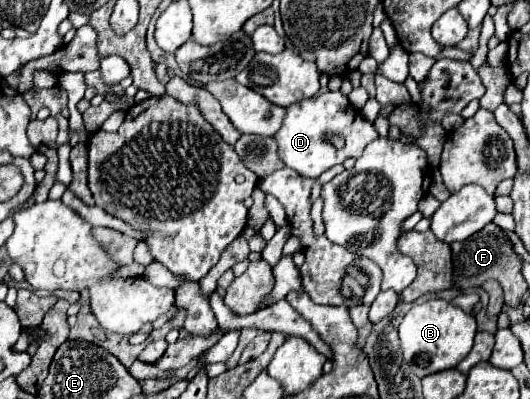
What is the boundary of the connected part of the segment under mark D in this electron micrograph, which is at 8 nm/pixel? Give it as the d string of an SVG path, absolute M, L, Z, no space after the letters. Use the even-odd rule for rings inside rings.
M326 91L320 97L302 99L302 101L290 105L286 111L286 119L274 139L278 141L278 155L286 167L298 171L302 177L316 179L330 167L340 165L350 157L358 159L362 155L364 147L370 141L374 141L376 137L378 137L378 131L374 129L374 125L370 121L366 121L362 117L362 113L350 105L346 95L342 95L340 91ZM328 131L340 133L346 139L346 145L342 149L332 147L324 139L324 135Z

